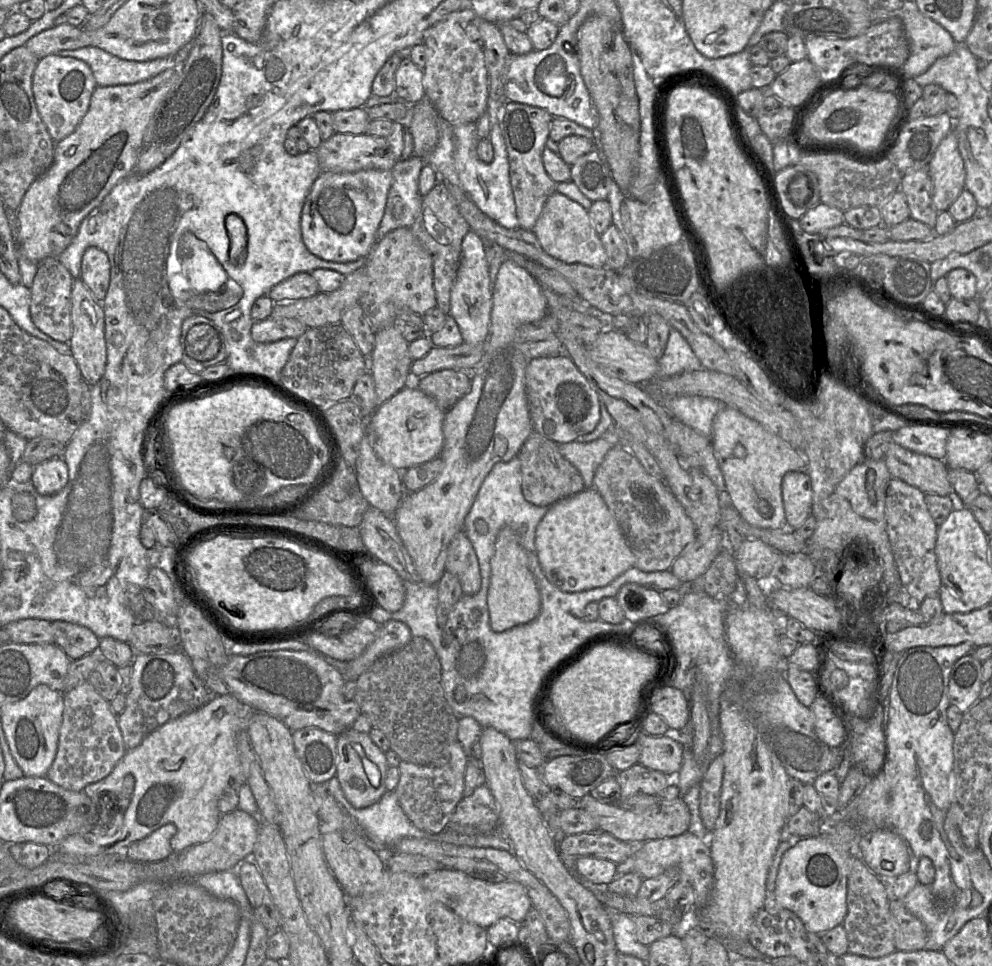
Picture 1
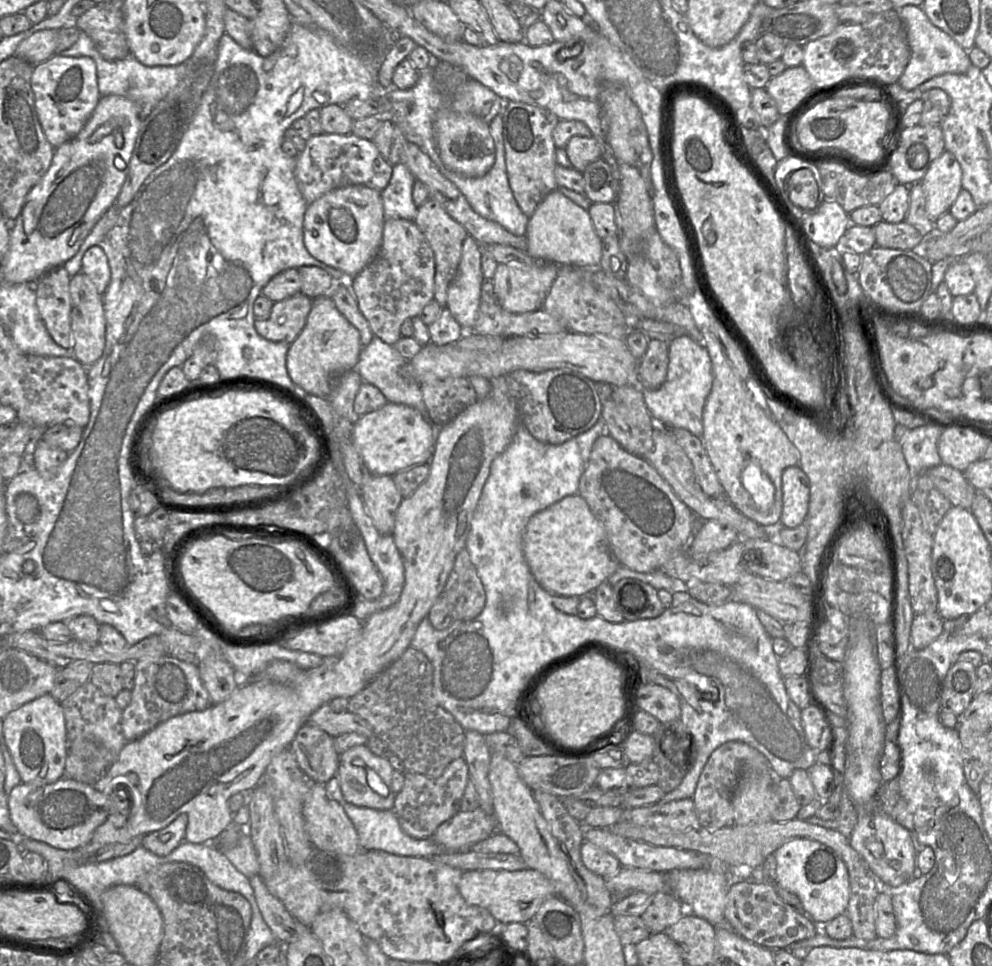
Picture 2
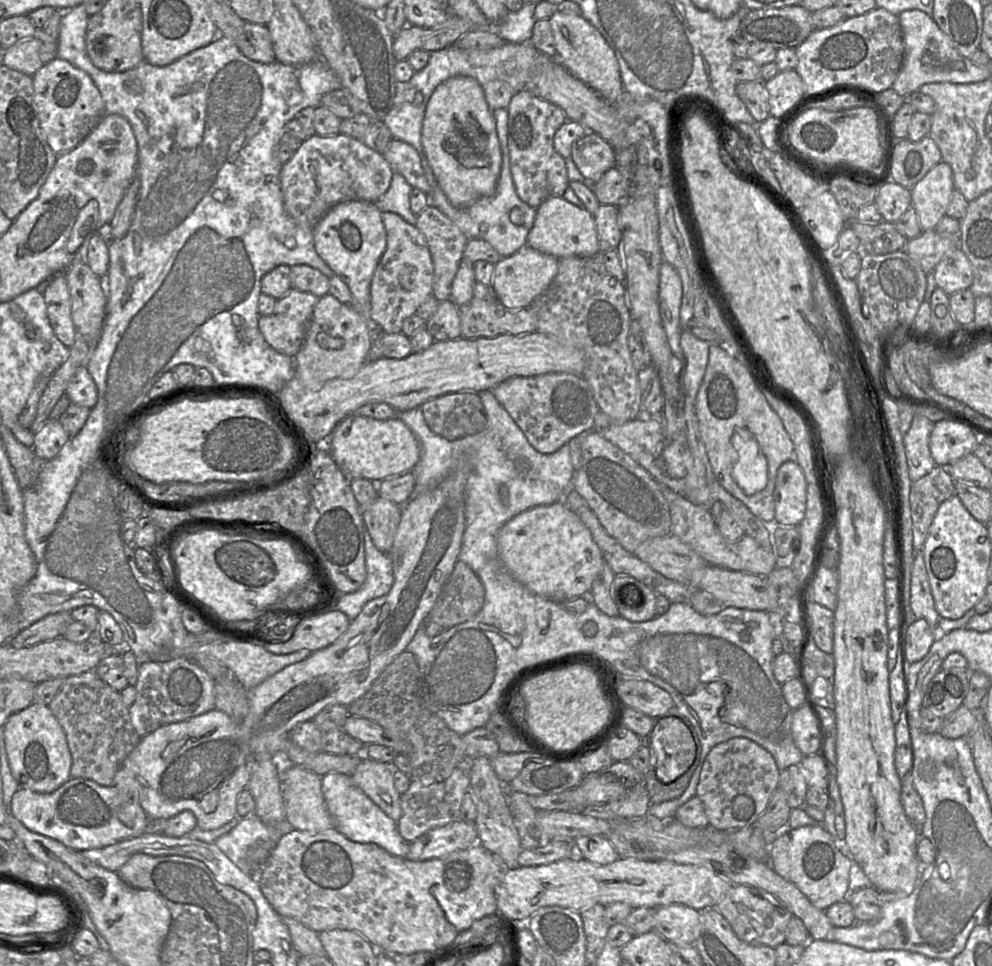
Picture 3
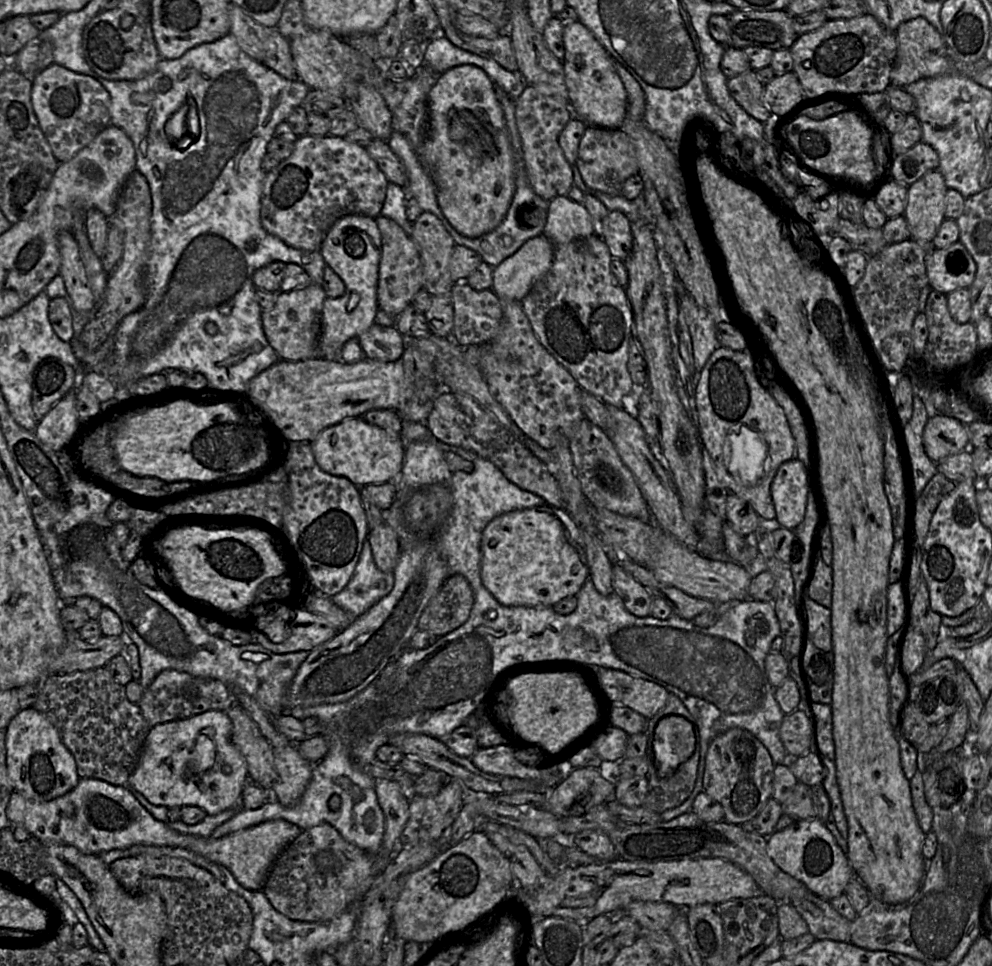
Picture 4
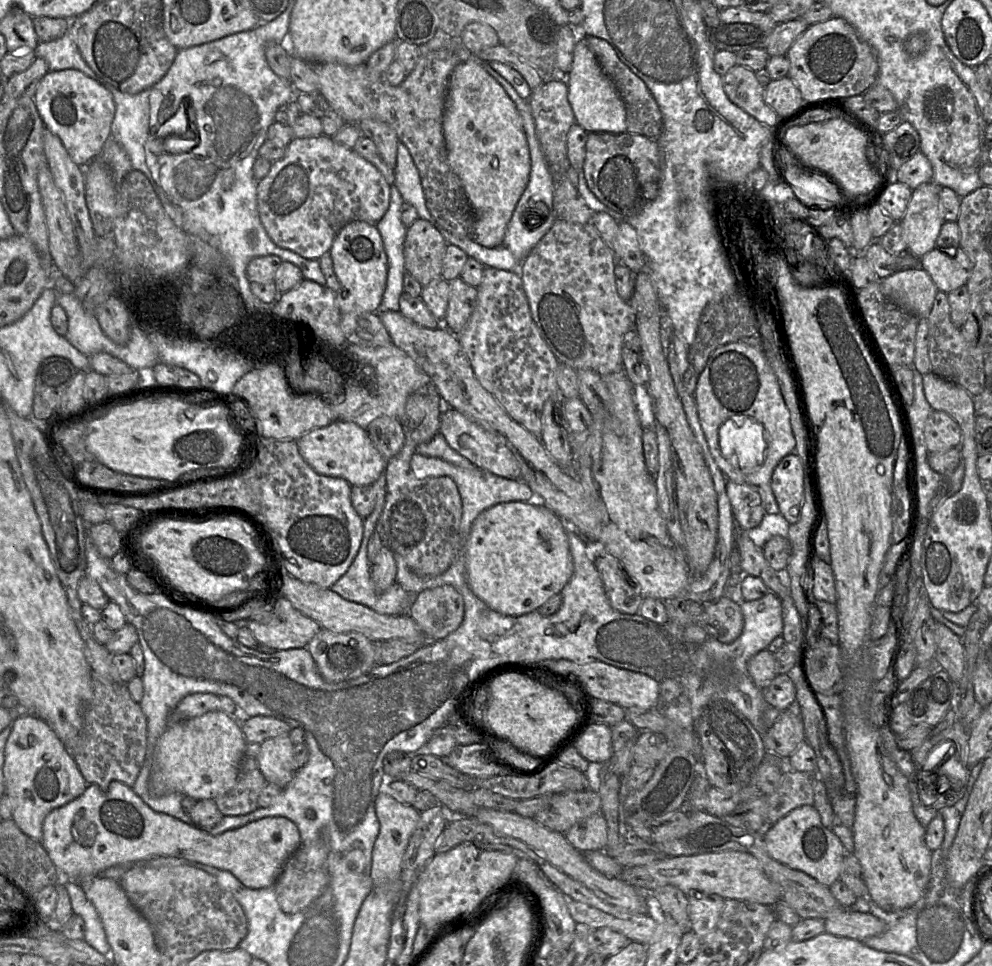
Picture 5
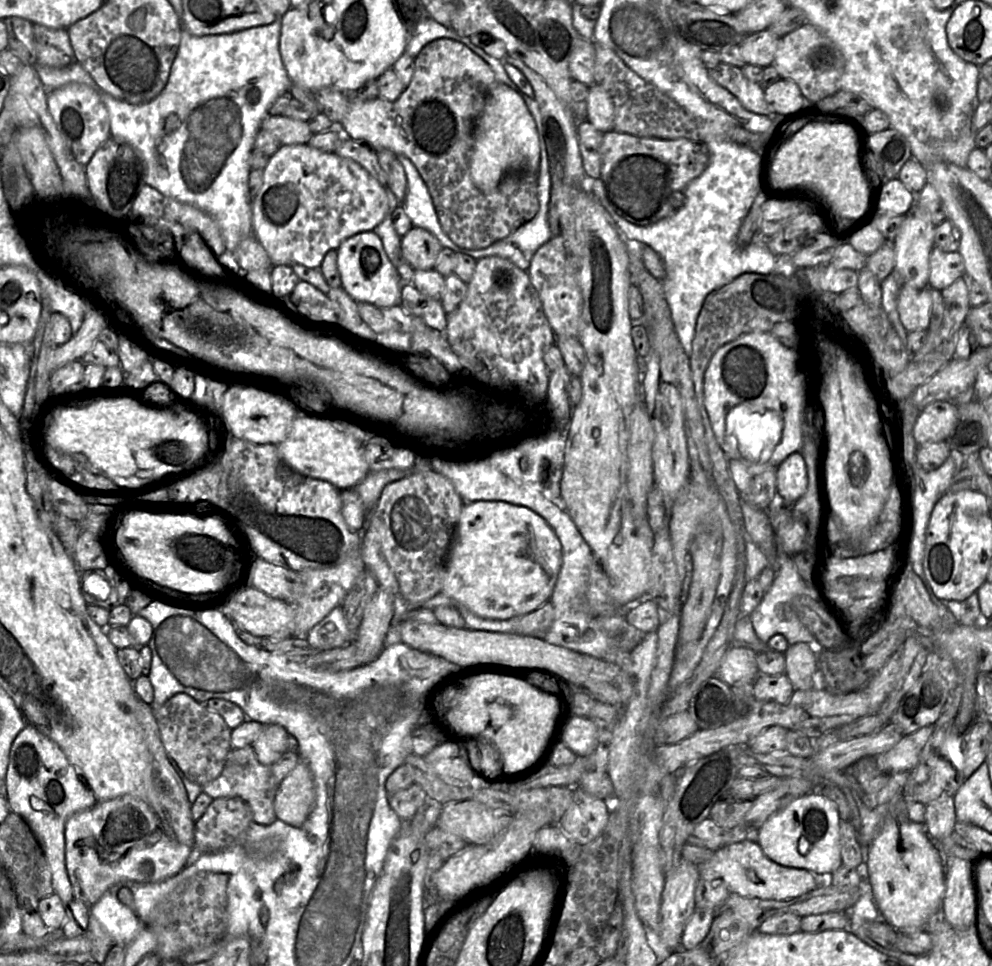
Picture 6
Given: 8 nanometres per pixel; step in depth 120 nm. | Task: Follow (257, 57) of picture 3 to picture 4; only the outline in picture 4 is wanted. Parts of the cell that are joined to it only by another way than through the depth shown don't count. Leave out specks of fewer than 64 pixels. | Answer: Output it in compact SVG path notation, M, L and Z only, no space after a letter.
M277 29L271 30L267 54L262 64L288 80L299 80L289 43Z

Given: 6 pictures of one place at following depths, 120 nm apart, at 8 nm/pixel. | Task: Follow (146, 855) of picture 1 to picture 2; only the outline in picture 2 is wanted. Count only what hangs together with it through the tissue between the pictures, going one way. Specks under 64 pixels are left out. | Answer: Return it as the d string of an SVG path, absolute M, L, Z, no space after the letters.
M186 814L179 815L165 828L144 835L141 846L158 856L170 854L184 841L187 822Z

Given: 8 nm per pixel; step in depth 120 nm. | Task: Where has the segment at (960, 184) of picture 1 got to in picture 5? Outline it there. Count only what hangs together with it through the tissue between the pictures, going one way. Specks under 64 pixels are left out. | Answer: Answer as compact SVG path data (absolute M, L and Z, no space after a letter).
M932 180L930 182L923 183L912 190L908 207L904 216L900 220L900 224L904 233L904 239L906 241L906 251L918 259L921 259L926 253L936 247L936 239L944 223L944 220L941 217L941 207L939 201L939 192L941 187L945 186L940 186Z

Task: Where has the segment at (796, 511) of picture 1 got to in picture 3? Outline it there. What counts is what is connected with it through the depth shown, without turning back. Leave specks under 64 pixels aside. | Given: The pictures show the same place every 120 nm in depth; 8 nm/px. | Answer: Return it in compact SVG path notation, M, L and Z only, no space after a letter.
M788 460L779 467L773 497L776 524L797 527L806 512L807 482L795 460Z

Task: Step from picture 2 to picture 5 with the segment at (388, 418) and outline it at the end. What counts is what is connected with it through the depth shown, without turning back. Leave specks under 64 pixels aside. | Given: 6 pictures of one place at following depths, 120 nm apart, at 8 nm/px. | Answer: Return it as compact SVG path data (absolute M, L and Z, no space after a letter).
M334 421L297 440L305 462L318 474L341 478L351 486L371 486L384 473L387 460L373 446L366 430L347 421Z

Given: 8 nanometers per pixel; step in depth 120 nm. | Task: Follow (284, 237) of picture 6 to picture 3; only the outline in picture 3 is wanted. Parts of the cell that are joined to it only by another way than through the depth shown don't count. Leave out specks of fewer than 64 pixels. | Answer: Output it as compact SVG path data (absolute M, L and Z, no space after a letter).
M346 134L306 138L280 172L283 203L300 225L314 228L339 203L361 200L377 203L390 187L393 170L383 155Z

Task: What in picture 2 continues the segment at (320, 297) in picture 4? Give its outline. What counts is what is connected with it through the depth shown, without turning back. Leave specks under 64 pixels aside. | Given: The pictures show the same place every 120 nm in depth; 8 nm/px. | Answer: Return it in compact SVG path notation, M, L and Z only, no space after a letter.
M302 293L275 302L267 319L256 319L254 326L264 339L292 344L304 329L313 299Z

